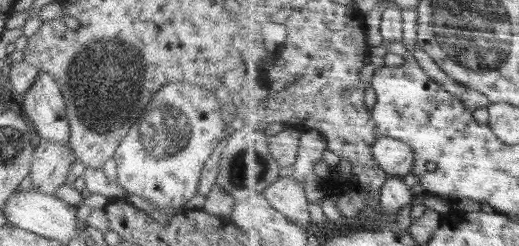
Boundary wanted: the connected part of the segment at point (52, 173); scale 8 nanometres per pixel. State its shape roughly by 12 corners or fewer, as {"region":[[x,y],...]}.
{"region":[[41,139],[29,174],[34,190],[54,196],[67,181],[71,148]]}

